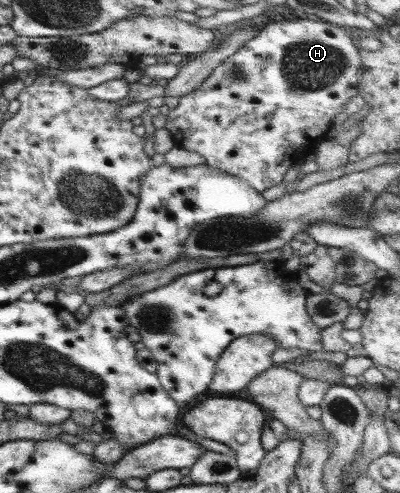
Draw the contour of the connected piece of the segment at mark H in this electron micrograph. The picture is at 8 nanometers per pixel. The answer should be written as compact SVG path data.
M299 16L295 20L283 19L275 22L270 20L256 34L256 37L245 41L244 45L226 60L221 61L213 72L194 90L179 98L179 104L176 108L169 110L165 115L164 128L169 131L171 139L175 146L183 148L190 152L198 153L203 157L204 164L211 169L217 169L225 174L237 177L249 184L255 191L261 193L277 183L283 181L283 175L289 167L300 163L301 157L307 153L315 151L321 140L325 139L327 131L333 127L332 118L335 114L343 113L343 106L349 98L355 96L358 91L358 70L360 69L361 59L357 53L351 29L329 24L329 21L322 21L313 17Z

